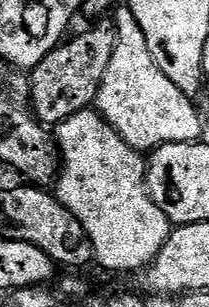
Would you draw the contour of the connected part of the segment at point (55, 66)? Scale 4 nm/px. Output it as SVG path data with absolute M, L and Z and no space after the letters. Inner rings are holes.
M107 22L96 23L88 32L64 39L36 68L30 69L31 108L40 124L58 126L73 118L73 114L86 112L94 105L101 78L105 78L105 66L109 66L115 45L114 27L110 23L103 23Z

